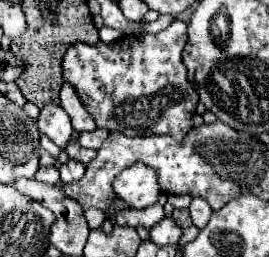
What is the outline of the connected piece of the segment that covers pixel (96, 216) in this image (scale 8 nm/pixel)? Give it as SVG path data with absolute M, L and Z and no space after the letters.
M90 207L84 210L84 216L90 229L101 228L106 219L105 214L97 207Z

